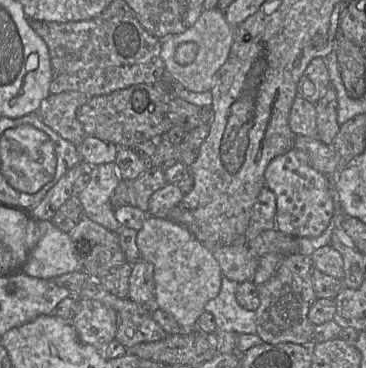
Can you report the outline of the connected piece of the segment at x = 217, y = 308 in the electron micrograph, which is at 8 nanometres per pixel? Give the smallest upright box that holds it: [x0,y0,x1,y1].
[204,275,257,334]

